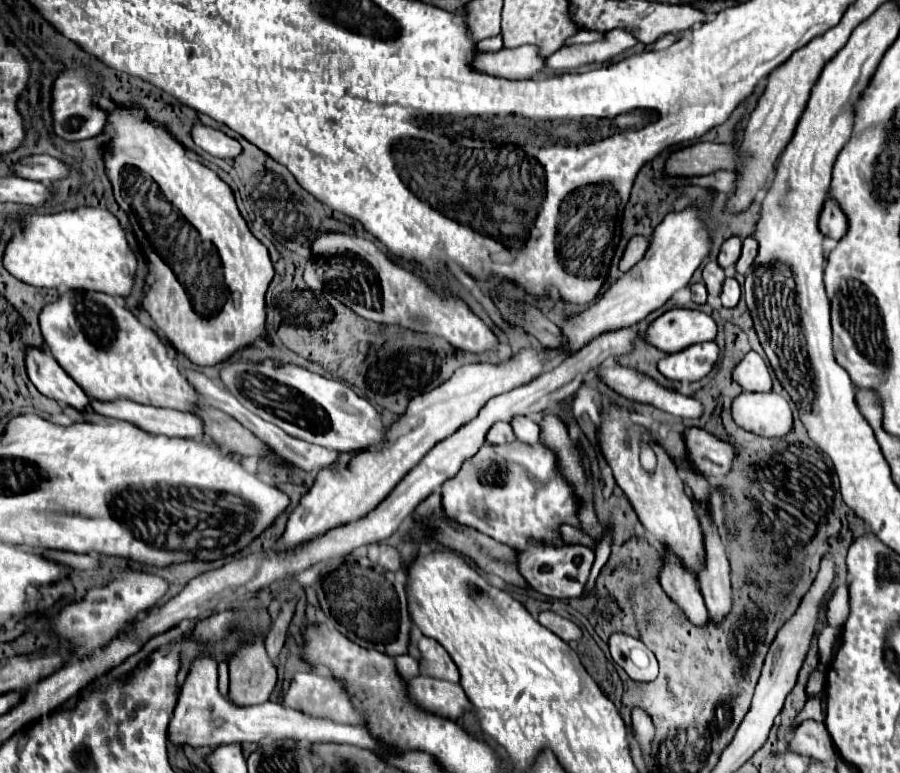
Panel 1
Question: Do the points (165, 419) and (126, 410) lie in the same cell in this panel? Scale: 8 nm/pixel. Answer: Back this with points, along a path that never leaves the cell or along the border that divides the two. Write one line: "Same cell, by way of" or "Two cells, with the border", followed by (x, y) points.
Same cell, by way of (157, 423)

